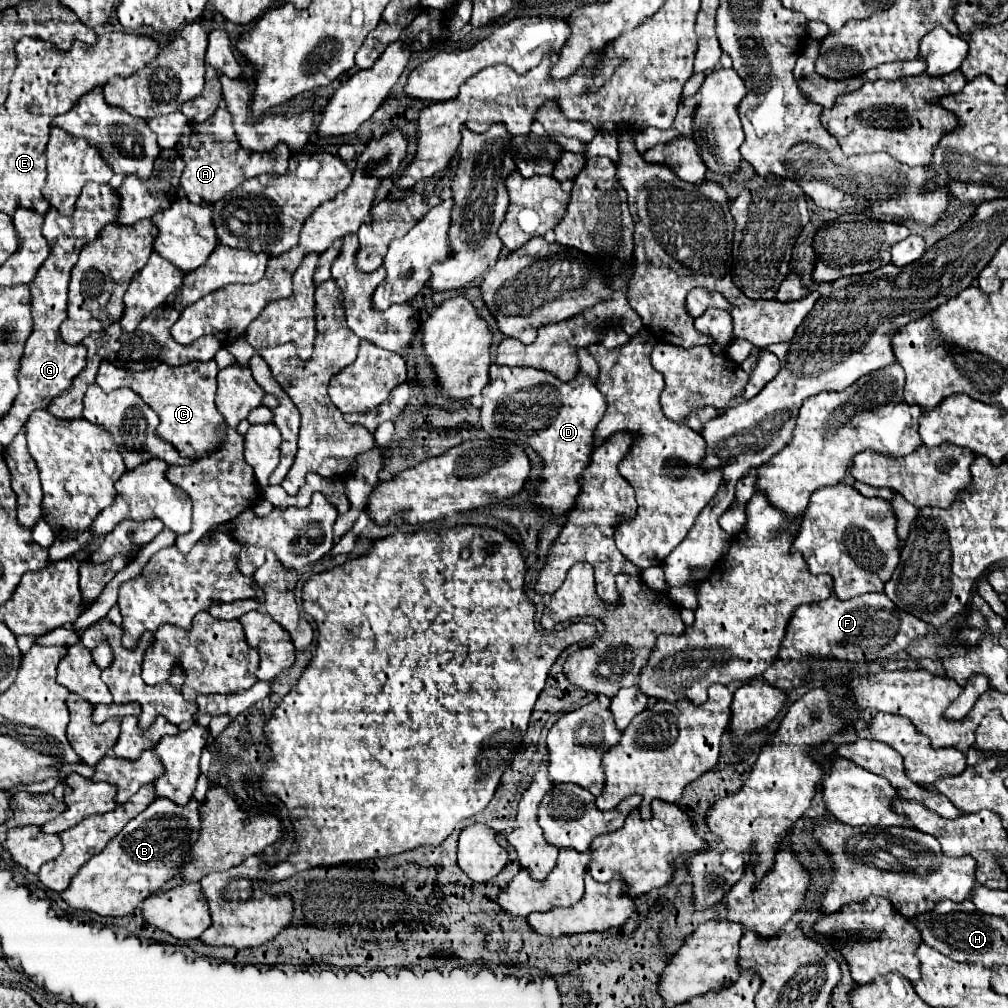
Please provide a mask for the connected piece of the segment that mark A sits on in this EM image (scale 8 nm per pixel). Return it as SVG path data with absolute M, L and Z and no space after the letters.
M219 107L211 119L205 119L201 123L189 123L185 131L181 133L181 139L177 141L177 153L185 161L185 169L181 175L181 189L185 197L191 203L215 203L223 197L223 193L233 191L245 181L245 169L261 159L261 155L243 149L239 145L239 139L235 135L231 115L225 107Z

